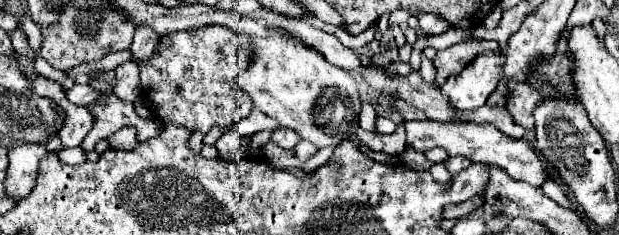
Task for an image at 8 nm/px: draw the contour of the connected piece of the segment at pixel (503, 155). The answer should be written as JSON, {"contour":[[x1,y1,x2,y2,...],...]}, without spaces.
{"contour":[[404,121,406,127,406,145,414,151,428,151,432,147,442,147,448,155,462,155,476,163,488,163,504,169,512,179,526,181,534,187,540,187,548,175,546,175,546,161,540,159,540,155,532,149,532,145,524,139,512,139,500,133,490,123,442,123,442,121]]}

